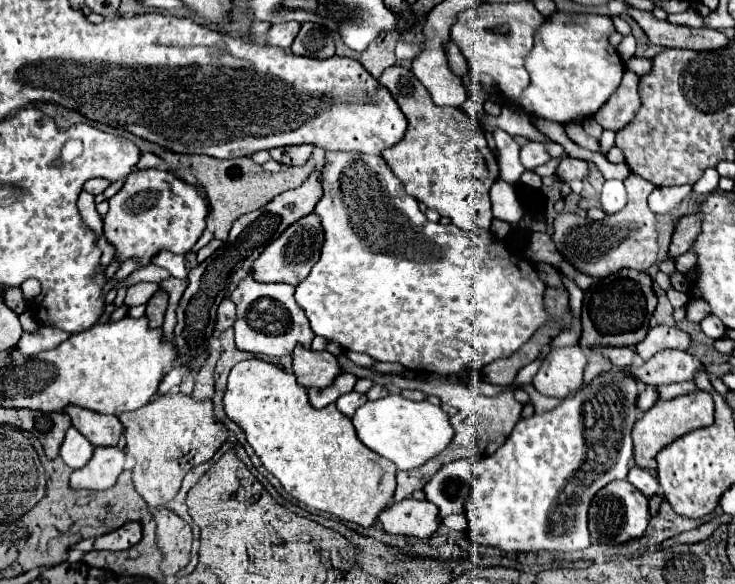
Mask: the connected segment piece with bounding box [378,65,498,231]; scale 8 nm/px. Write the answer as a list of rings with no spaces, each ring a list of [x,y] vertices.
[[[392,65],[378,81],[392,93],[408,119],[408,129],[402,141],[380,153],[392,173],[402,181],[406,193],[438,211],[442,217],[448,217],[464,231],[472,231],[476,227],[490,229],[492,211],[488,191],[498,179],[498,159],[488,149],[480,123],[460,107],[434,105],[430,93],[406,67]]]

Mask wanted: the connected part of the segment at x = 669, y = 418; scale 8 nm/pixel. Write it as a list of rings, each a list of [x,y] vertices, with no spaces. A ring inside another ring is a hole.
[[[696,391],[690,395],[676,397],[672,401],[658,401],[652,409],[648,409],[634,425],[632,429],[632,441],[634,441],[634,461],[638,467],[654,469],[656,467],[656,455],[666,445],[682,437],[684,433],[690,433],[700,427],[708,427],[714,421],[714,401],[712,395],[706,391]]]

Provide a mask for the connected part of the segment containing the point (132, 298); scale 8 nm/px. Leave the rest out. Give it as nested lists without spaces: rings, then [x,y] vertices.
[[[136,283],[136,285],[128,287],[124,305],[126,305],[126,307],[144,305],[144,303],[148,303],[148,299],[150,299],[156,291],[158,291],[158,283]]]

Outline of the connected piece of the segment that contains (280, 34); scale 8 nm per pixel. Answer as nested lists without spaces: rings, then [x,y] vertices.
[[[290,21],[290,23],[284,23],[284,25],[272,25],[266,33],[266,41],[268,41],[268,45],[290,49],[298,31],[300,31],[300,25],[296,25],[296,21]]]

